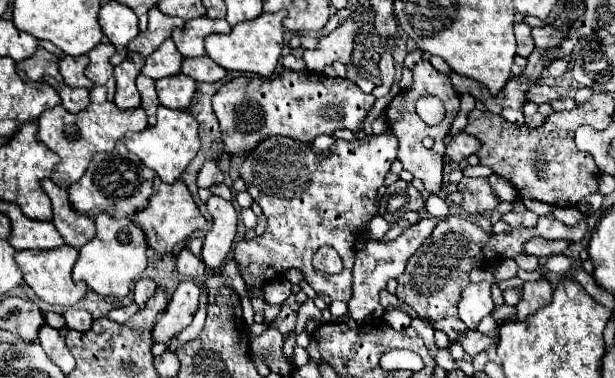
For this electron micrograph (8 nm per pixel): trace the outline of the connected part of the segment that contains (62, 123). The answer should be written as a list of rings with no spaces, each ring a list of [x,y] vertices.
[[[93,87],[91,89],[91,103],[81,113],[69,113],[63,105],[51,107],[39,117],[39,131],[37,137],[55,151],[61,161],[53,169],[51,181],[63,189],[69,189],[71,183],[81,179],[87,165],[91,163],[95,153],[113,151],[115,143],[123,139],[131,131],[145,131],[147,129],[147,115],[141,107],[137,109],[119,109],[113,101],[107,99],[107,87]]]

